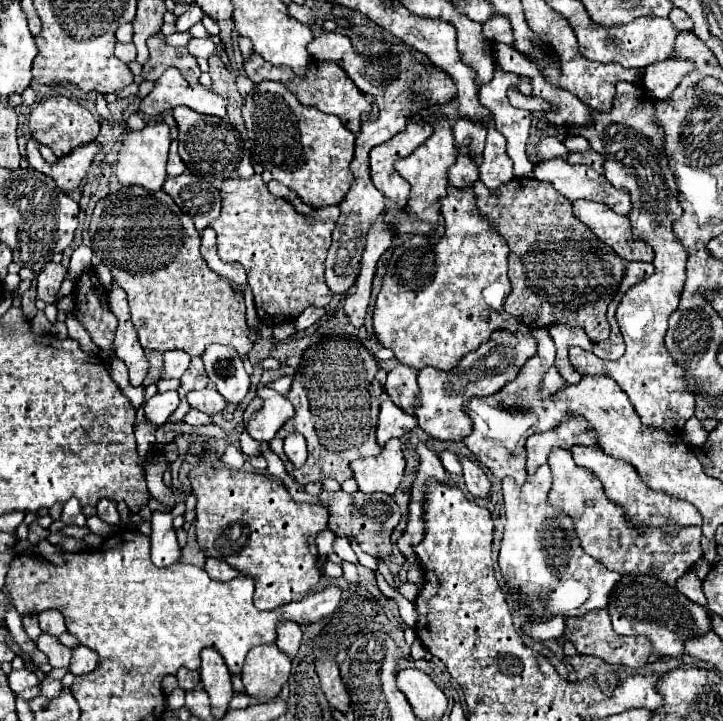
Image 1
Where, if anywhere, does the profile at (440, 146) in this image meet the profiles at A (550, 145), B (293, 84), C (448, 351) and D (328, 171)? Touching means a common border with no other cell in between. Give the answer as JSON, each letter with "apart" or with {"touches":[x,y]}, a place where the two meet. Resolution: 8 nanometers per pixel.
{"A":"apart","B":"apart","C":{"touches":[445,193]},"D":"apart"}

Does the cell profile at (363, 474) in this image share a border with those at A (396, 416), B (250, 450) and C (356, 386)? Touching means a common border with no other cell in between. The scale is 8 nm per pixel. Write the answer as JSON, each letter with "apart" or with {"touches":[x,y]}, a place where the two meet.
{"A":{"touches":[390,439]},"B":"apart","C":{"touches":[363,457]}}

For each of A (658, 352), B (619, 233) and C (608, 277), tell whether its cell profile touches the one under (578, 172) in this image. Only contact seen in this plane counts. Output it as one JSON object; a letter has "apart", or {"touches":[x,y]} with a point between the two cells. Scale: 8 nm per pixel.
{"A":{"touches":[620,189]},"B":{"touches":[602,203]},"C":{"touches":[561,195]}}

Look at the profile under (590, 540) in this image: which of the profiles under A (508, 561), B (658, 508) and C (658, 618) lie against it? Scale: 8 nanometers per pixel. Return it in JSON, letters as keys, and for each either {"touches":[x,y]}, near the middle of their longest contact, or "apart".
{"A":{"touches":[574,526]},"B":{"touches":[621,505]},"C":{"touches":[650,574]}}

